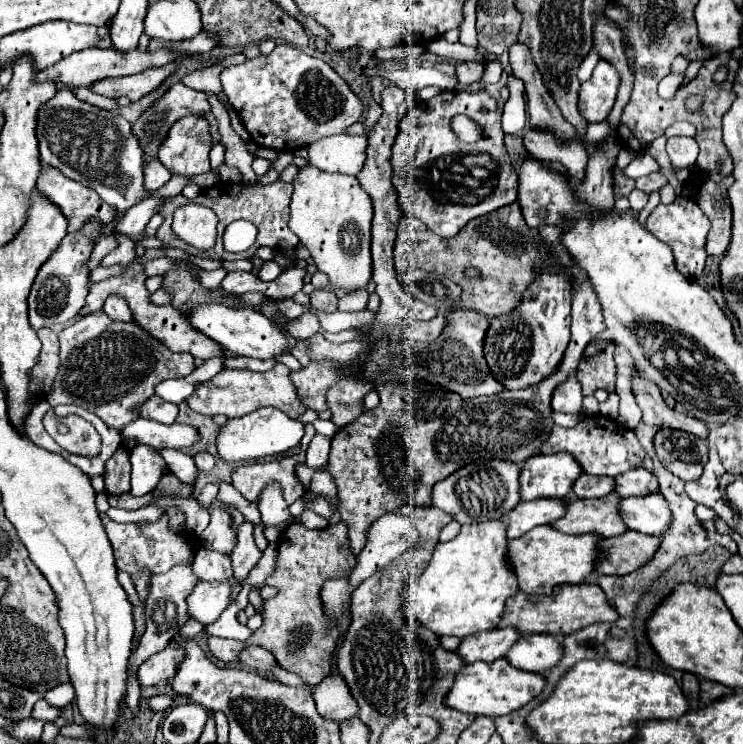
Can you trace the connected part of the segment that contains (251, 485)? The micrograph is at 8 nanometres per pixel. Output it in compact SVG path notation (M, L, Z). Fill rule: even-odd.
M306 425L304 437L302 437L302 453L292 457L282 457L274 461L252 461L242 463L232 473L232 483L236 490L242 491L242 497L248 501L258 501L260 493L268 483L278 483L282 489L282 497L286 505L292 505L300 495L304 495L302 483L296 477L296 465L304 459L306 447L316 435L312 425Z

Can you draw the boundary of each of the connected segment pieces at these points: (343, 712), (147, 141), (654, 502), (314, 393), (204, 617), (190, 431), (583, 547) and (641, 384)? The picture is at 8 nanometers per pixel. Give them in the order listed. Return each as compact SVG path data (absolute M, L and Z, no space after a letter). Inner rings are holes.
M336 673L328 675L314 687L314 701L324 719L344 723L358 717L358 705L350 695L348 685Z
M176 83L160 101L154 103L154 107L142 113L142 117L132 125L132 133L140 139L140 145L144 147L146 155L156 155L174 121L186 115L206 113L210 113L208 95L194 91L182 83Z
M660 493L646 497L626 497L618 503L618 513L624 525L646 535L660 535L668 529L672 515L666 499Z
M310 363L304 369L290 371L290 379L296 387L296 393L300 401L314 411L324 411L326 405L326 391L336 383L338 379L338 369L332 367L330 363Z
M220 581L198 583L186 599L188 617L202 625L214 623L220 611L224 611L230 605L230 593L232 589L228 583L220 583Z
M142 417L130 421L118 433L124 441L134 441L136 445L150 445L154 449L188 449L200 439L198 431L190 425L160 425Z
M540 525L510 541L506 545L508 563L518 579L518 589L526 595L550 595L552 589L560 583L582 583L592 579L596 559L600 555L596 549L600 539L602 537L596 535L566 535L552 529L550 525Z
M636 371L632 375L632 393L636 397L638 407L642 409L642 423L654 425L658 429L680 429L686 433L692 433L700 439L708 439L708 427L704 421L694 419L690 415L676 413L666 407L660 387L656 383L642 377L642 371Z

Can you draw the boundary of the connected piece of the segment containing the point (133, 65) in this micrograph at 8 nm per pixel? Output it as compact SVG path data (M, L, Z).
M84 49L78 51L74 55L64 57L62 61L50 65L44 71L36 73L36 83L44 83L44 81L52 81L52 83L62 83L70 89L76 87L92 87L96 81L108 79L108 77L120 77L120 75L128 75L128 73L140 73L144 71L144 67L154 67L154 65L168 65L168 63L176 63L176 57L170 51L156 51L156 53L148 53L148 51L138 51L134 49L132 55L120 55L118 51L110 49Z

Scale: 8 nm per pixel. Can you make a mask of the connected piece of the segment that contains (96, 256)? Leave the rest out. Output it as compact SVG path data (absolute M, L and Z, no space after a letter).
M112 235L100 239L100 241L94 245L94 249L92 249L92 255L90 255L90 259L88 259L88 269L96 269L96 267L100 265L100 261L102 261L102 257L104 257L112 247L116 247L116 239L112 239Z

